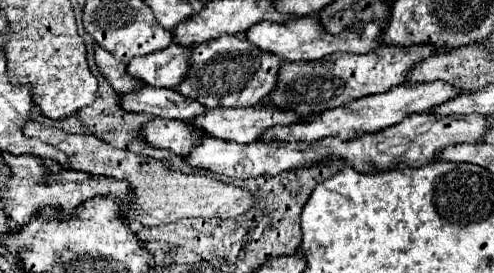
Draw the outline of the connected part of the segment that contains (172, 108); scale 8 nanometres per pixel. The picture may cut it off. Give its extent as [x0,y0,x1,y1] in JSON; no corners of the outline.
[122,85,206,121]

